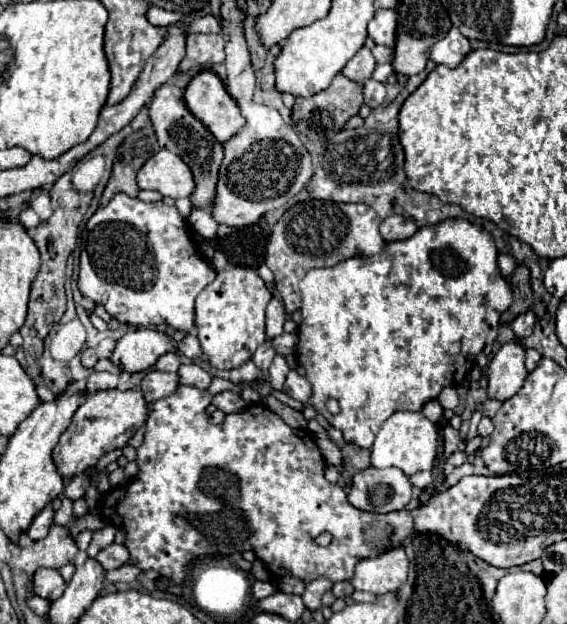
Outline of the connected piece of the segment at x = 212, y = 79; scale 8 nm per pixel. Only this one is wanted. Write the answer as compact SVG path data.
M211 70L197 74L189 82L184 98L191 113L219 142L227 142L245 124L237 102L227 94L219 76Z

